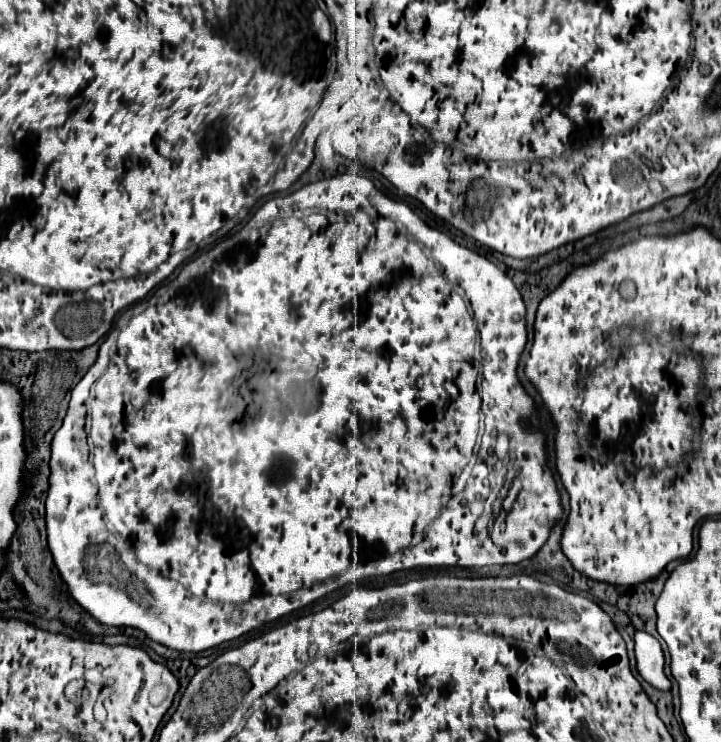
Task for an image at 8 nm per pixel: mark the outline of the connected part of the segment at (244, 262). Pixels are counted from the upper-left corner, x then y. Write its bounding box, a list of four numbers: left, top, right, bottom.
[47,173,561,653]

